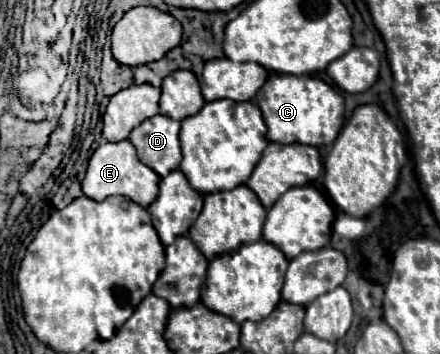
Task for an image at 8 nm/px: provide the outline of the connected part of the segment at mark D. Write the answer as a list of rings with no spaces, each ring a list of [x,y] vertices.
[[[157,114],[147,118],[137,128],[133,128],[129,140],[137,148],[137,156],[145,166],[155,170],[159,176],[169,174],[179,168],[181,148],[179,148],[179,122]]]

